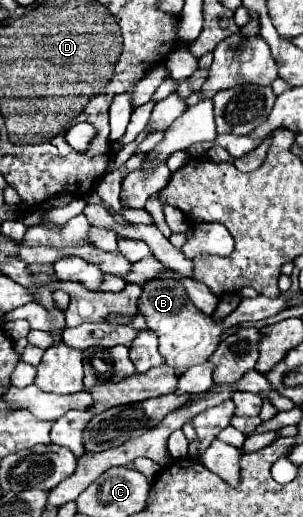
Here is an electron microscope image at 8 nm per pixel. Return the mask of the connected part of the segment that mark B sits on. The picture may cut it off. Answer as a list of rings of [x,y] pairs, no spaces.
[[[161,273],[161,277],[153,277],[153,281],[147,281],[143,287],[143,293],[137,301],[139,313],[145,317],[147,327],[153,329],[159,335],[159,353],[165,359],[165,365],[173,367],[177,375],[185,373],[185,369],[205,363],[217,349],[221,335],[231,329],[233,325],[245,323],[245,321],[261,321],[267,319],[275,313],[279,313],[281,309],[285,309],[285,299],[283,297],[265,297],[265,295],[257,295],[253,299],[241,299],[241,303],[237,305],[235,311],[231,311],[227,317],[223,317],[221,321],[215,321],[211,315],[205,315],[203,311],[199,311],[191,299],[187,297],[185,287],[179,283],[177,273]]]

